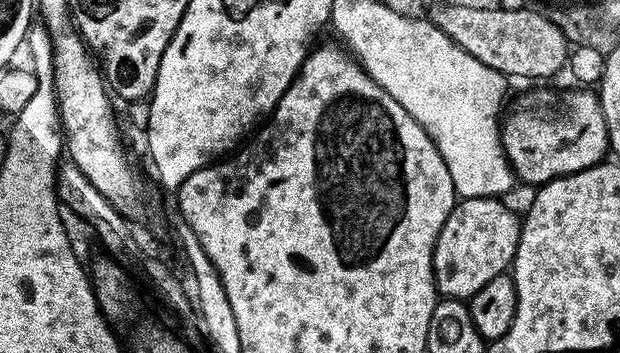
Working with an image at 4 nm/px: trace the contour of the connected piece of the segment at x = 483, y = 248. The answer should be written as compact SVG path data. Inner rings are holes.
M490 196L461 199L450 210L432 255L432 273L441 297L467 302L490 282L490 278L498 278L509 271L516 257L522 220L504 203L503 199Z

